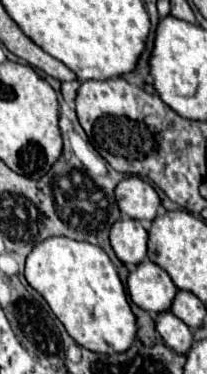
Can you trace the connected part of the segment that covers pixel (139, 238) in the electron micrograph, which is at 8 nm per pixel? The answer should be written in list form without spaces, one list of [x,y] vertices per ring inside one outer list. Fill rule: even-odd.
[[[123,218],[111,228],[111,246],[123,264],[139,264],[147,258],[147,230],[139,220]]]

